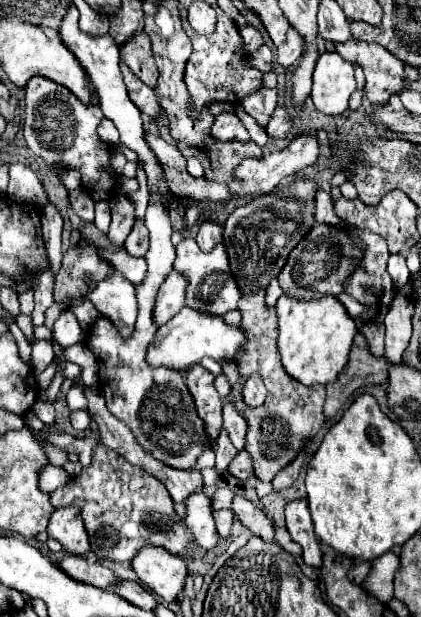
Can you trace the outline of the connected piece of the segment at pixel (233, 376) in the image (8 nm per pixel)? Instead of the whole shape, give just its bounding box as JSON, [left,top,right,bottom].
[221,360,240,385]

